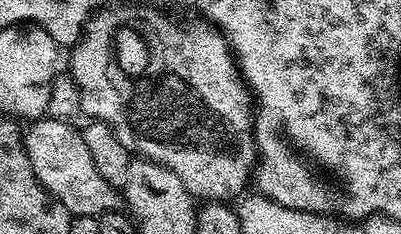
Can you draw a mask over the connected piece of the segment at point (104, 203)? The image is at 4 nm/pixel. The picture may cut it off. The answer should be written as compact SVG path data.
M51 119L33 120L28 125L29 129L23 134L24 150L30 159L30 167L42 183L42 187L66 211L73 217L99 217L101 213L110 213L119 210L122 205L122 197L117 186L106 183L102 175L98 175L98 167L94 167L94 159L90 159L90 151L86 148L84 134L79 128L75 129L75 124L66 121L53 121Z

